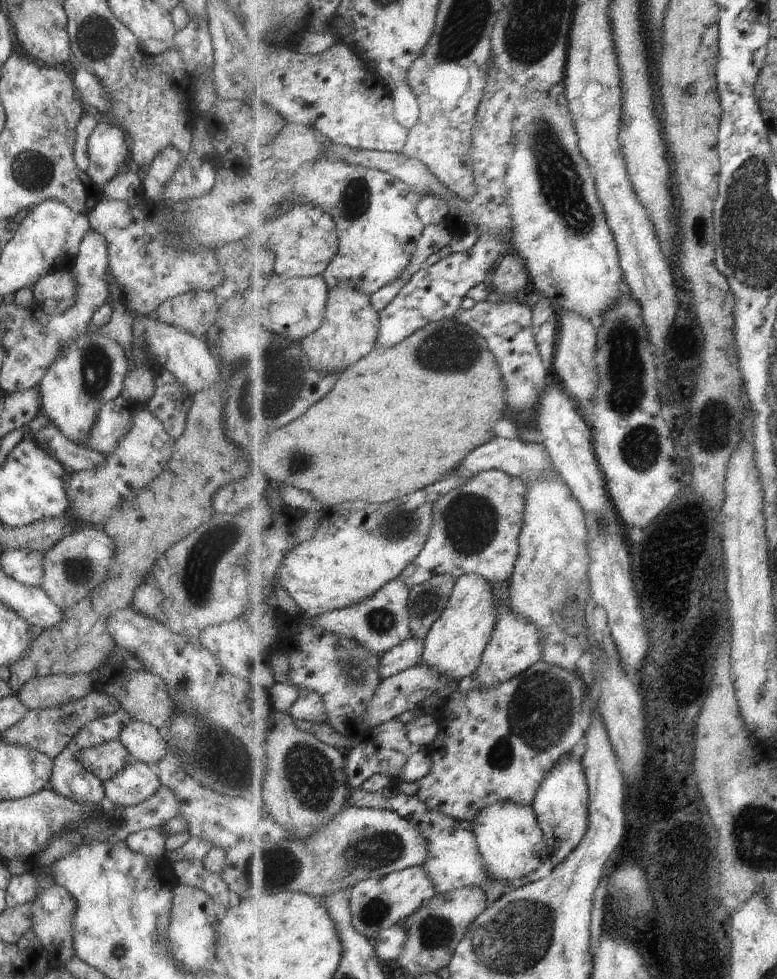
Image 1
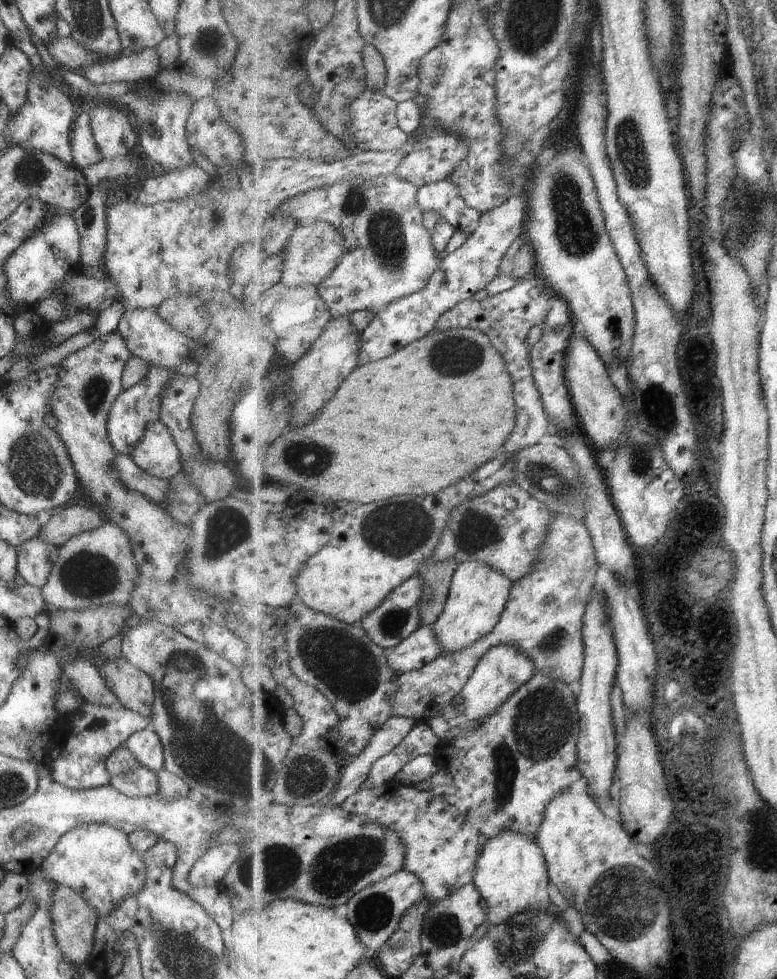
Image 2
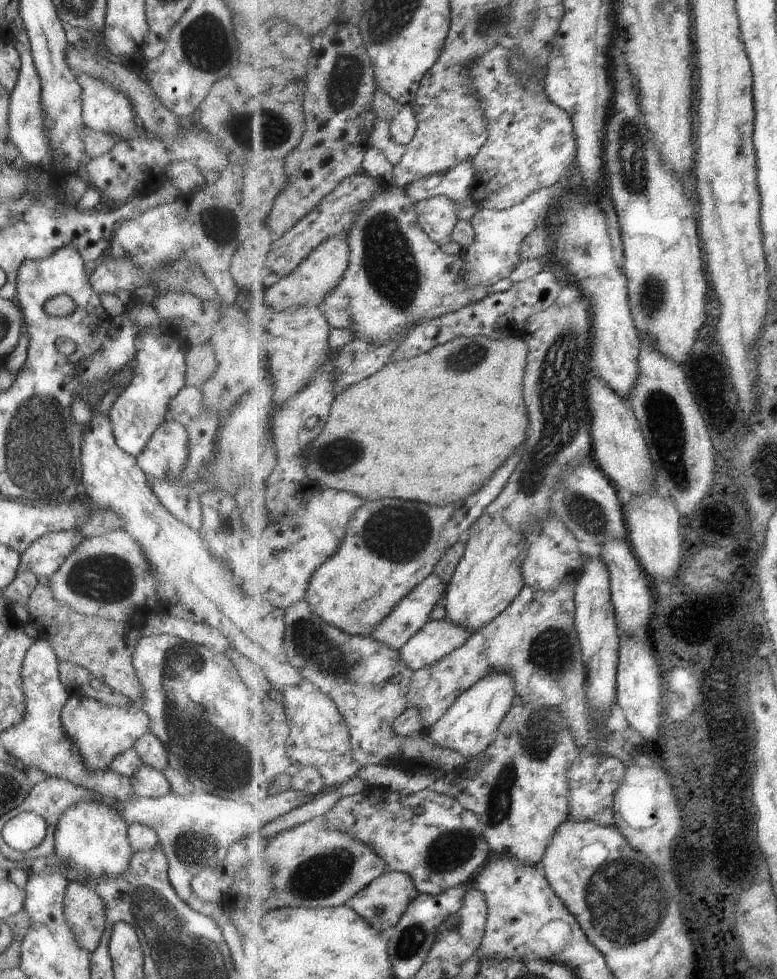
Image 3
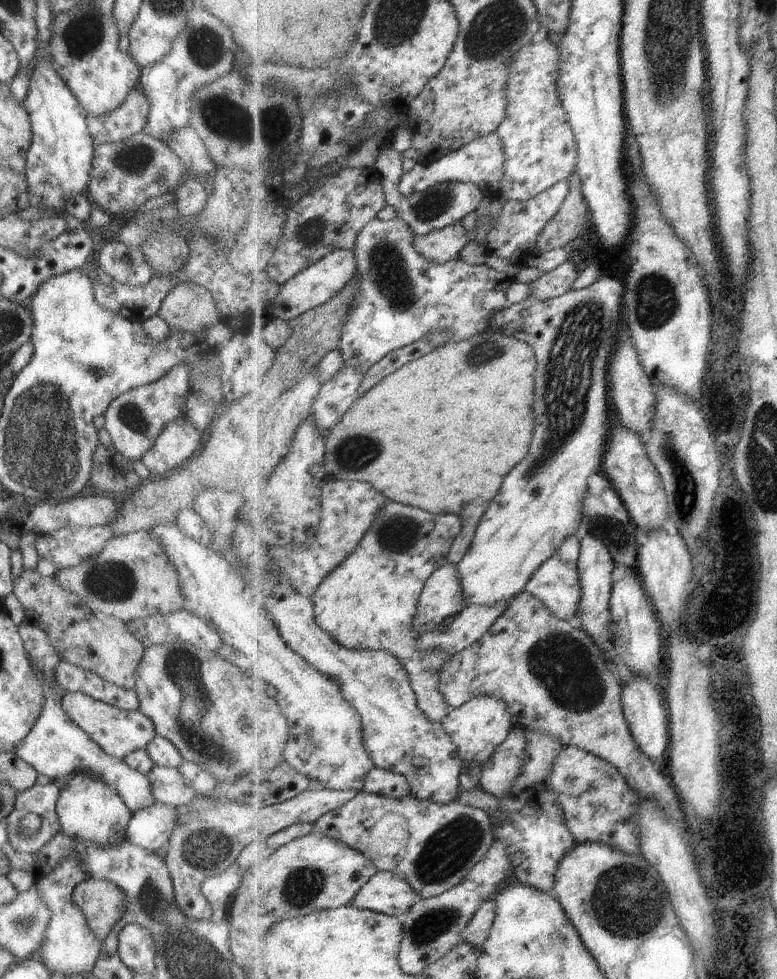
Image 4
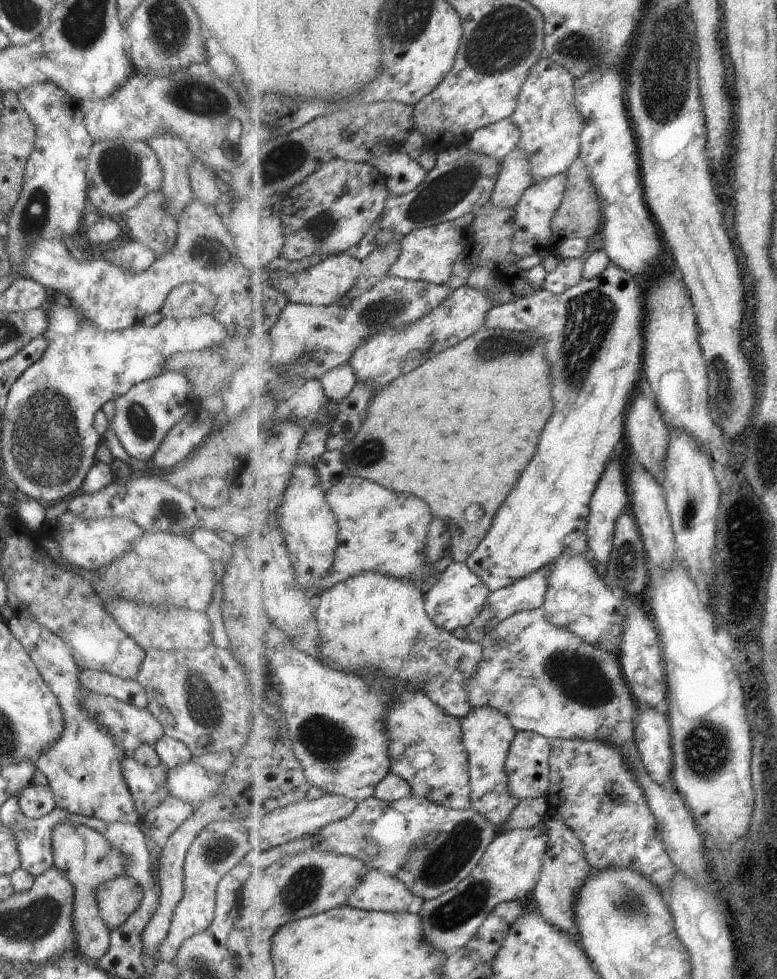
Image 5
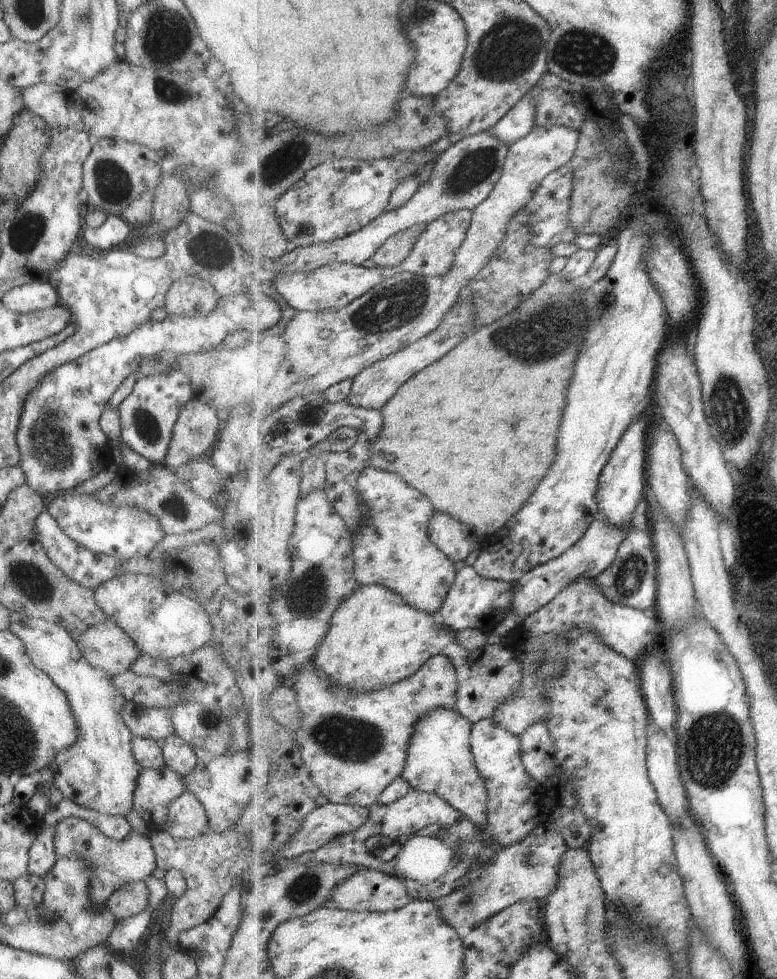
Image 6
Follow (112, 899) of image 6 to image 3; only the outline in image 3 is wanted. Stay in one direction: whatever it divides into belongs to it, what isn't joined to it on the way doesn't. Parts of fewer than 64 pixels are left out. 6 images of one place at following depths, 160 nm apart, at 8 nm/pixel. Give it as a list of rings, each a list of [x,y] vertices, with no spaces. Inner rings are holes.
[[[68,881],[62,909],[79,948],[92,953],[100,941],[106,919],[101,897],[85,882]]]

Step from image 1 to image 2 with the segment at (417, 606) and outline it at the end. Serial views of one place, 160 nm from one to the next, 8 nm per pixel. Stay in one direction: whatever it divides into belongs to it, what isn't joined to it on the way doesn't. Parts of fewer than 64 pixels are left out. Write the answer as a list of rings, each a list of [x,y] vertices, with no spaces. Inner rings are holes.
[[[455,559],[433,563],[422,574],[423,596],[420,601],[422,625],[434,625],[443,610],[450,594],[450,586],[459,562]]]

